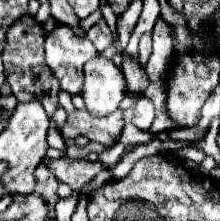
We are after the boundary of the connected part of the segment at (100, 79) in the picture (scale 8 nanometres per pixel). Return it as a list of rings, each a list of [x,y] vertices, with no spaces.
[[[99,54],[85,64],[85,86],[81,96],[91,116],[115,112],[125,98],[125,88],[125,76],[111,58]]]

